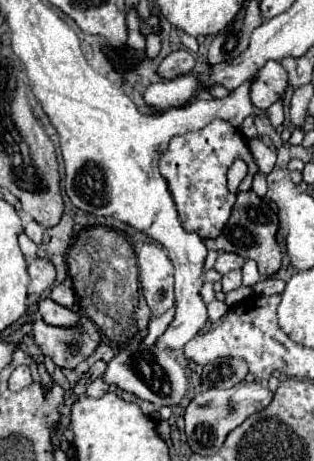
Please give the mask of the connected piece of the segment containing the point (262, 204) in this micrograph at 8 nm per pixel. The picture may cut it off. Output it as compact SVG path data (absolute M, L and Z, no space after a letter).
M245 191L245 193L237 193L237 203L235 203L231 217L229 217L227 225L223 227L221 235L217 239L205 239L205 245L207 245L207 249L231 251L245 259L255 259L259 265L259 273L263 277L271 277L281 267L281 249L275 241L275 233L277 233L277 215L271 209L271 205L267 201L263 201L257 193Z

